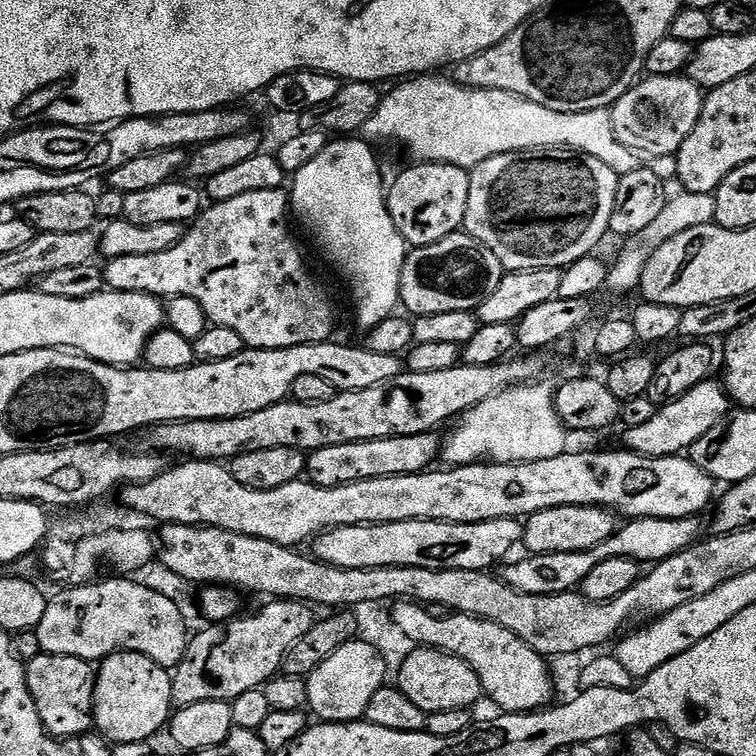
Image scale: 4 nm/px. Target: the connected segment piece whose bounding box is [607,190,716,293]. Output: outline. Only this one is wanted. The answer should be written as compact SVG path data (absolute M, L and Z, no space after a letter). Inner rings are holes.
M683 190L669 195L666 206L662 206L662 215L655 220L650 226L646 226L646 230L642 230L642 234L631 237L627 241L628 244L624 248L624 253L617 258L608 269L607 287L613 288L616 292L633 292L635 293L640 286L640 275L646 266L646 262L654 254L654 250L658 250L658 246L662 246L670 238L678 238L678 234L682 234L682 230L690 230L694 226L706 226L713 223L716 219L716 198L713 194L690 194Z

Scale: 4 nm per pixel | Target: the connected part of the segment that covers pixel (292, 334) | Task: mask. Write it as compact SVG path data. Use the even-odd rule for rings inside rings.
M284 188L274 190L254 190L251 194L242 194L239 198L230 198L230 202L212 202L201 211L195 220L191 221L190 227L185 231L182 239L170 250L158 250L158 254L130 254L122 258L111 258L104 268L104 278L107 287L113 292L146 292L157 298L169 296L185 296L194 298L202 306L204 313L208 315L209 321L218 326L226 326L230 330L238 330L242 342L248 348L259 348L260 350L282 350L290 346L302 346L303 344L322 344L333 339L332 331L336 328L336 312L332 309L332 300L324 293L324 288L312 277L292 232L288 229L288 216L290 220L290 196Z

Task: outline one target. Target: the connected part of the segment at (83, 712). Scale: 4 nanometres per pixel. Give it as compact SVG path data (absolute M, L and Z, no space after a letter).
M41 652L38 658L27 661L26 682L30 694L34 698L34 706L38 706L38 718L42 718L42 726L53 738L70 740L74 736L86 736L93 731L94 718L94 690L96 689L97 669L89 661L62 654Z

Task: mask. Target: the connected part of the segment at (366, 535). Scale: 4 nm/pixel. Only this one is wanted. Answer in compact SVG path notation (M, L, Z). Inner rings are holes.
M498 518L490 522L473 524L411 520L328 528L311 541L310 552L322 563L346 570L362 570L374 566L422 566L430 570L482 572L495 569L496 563L499 565L505 558L511 557L512 547L515 544L517 547L523 539L524 526L516 518Z

